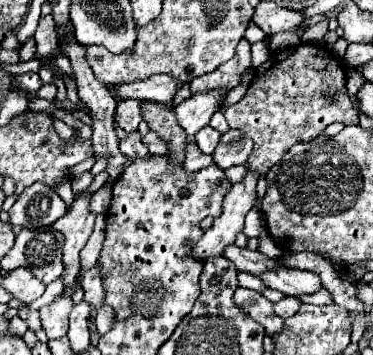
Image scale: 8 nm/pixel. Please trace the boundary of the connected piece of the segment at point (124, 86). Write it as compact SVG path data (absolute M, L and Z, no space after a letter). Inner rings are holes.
M152 75L146 81L132 81L132 83L118 83L114 87L114 95L118 99L136 99L136 101L150 101L150 103L160 103L168 105L176 91L182 85L178 85L170 75Z

